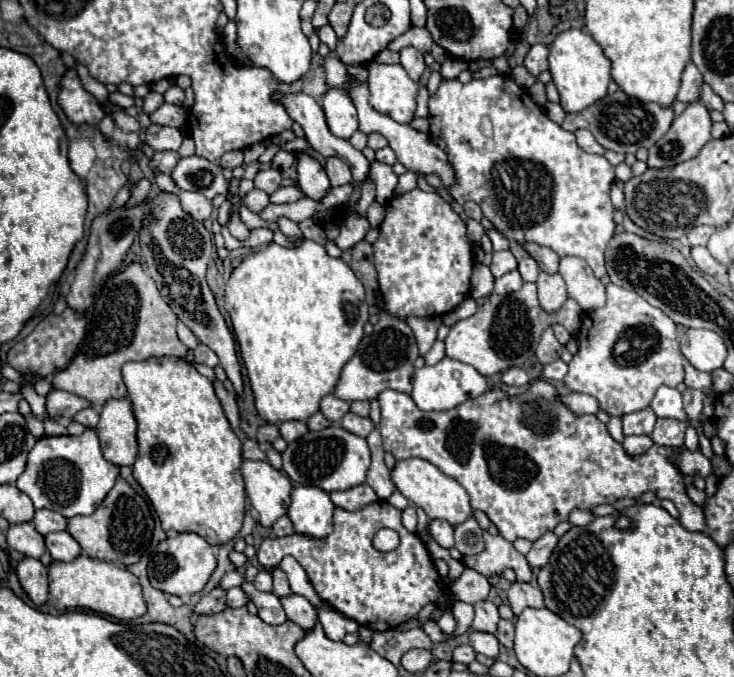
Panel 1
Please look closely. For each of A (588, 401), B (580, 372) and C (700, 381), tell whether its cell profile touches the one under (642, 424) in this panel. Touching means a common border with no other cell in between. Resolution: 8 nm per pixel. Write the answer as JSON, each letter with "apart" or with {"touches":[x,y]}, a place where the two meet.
{"A":"apart","B":{"touches":[636,410]},"C":"apart"}

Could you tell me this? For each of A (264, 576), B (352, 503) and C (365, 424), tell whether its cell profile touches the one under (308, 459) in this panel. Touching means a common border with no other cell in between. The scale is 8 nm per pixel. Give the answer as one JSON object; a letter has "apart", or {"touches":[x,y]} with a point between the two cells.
{"A":"apart","B":{"touches":[347,488]},"C":{"touches":[351,432]}}

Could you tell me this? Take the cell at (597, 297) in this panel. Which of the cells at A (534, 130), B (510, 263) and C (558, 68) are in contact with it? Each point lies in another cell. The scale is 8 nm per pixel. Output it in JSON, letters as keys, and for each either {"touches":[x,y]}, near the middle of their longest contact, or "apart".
{"A":{"touches":[585,262]},"B":"apart","C":"apart"}

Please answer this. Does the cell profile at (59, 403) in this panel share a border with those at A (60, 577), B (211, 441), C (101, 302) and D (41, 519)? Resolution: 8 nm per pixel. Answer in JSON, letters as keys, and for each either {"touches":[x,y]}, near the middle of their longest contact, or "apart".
{"A":"apart","B":"apart","C":{"touches":[74,394]},"D":"apart"}

